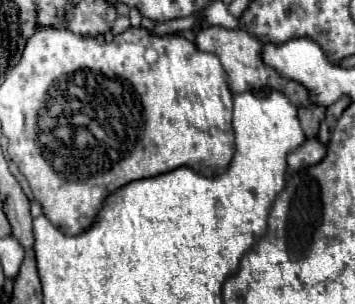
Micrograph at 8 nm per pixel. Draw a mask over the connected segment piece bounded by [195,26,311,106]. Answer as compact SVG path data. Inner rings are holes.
M209 26L209 28L203 28L197 38L195 38L195 44L203 50L203 52L211 52L211 54L217 54L227 76L229 76L229 86L231 86L231 92L233 94L239 94L239 92L247 92L247 90L253 90L253 88L283 88L283 92L287 92L287 96L291 96L291 100L295 100L297 106L307 106L311 104L307 100L307 90L297 84L297 82L291 82L291 80L283 80L273 68L267 68L263 62L261 62L261 56L259 56L259 42L251 36L247 36L247 32L231 32L227 28L219 28L219 26Z

